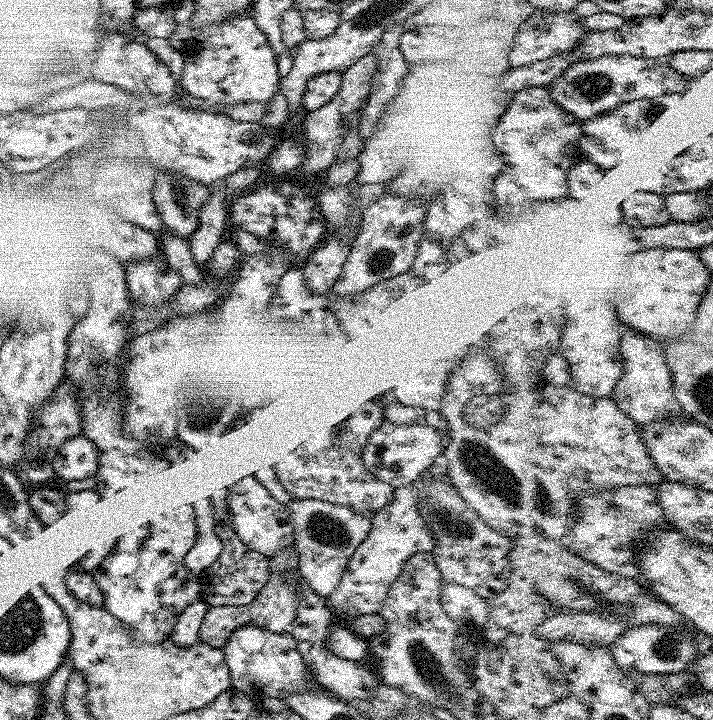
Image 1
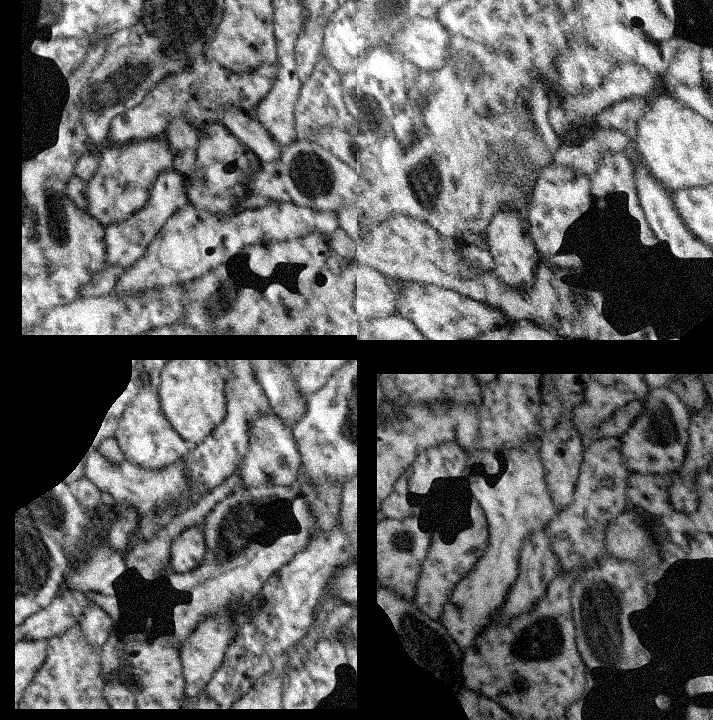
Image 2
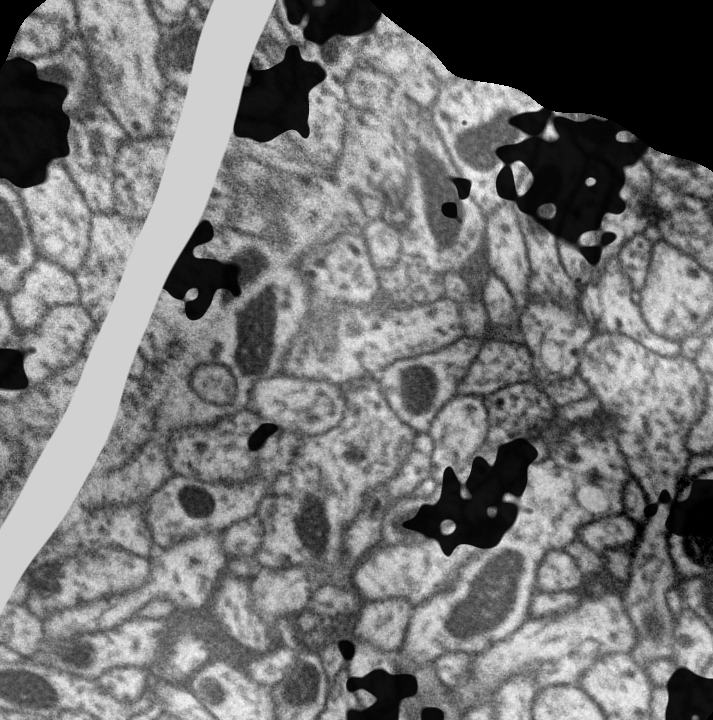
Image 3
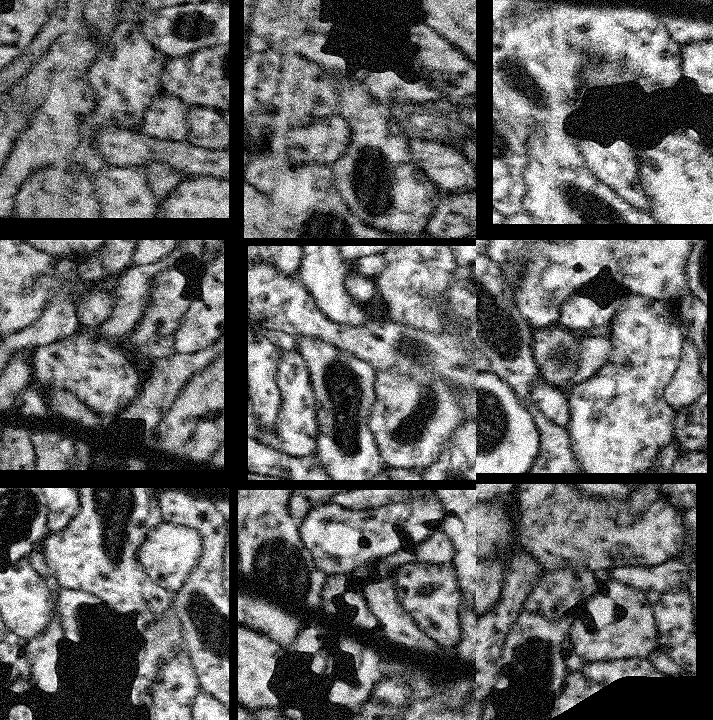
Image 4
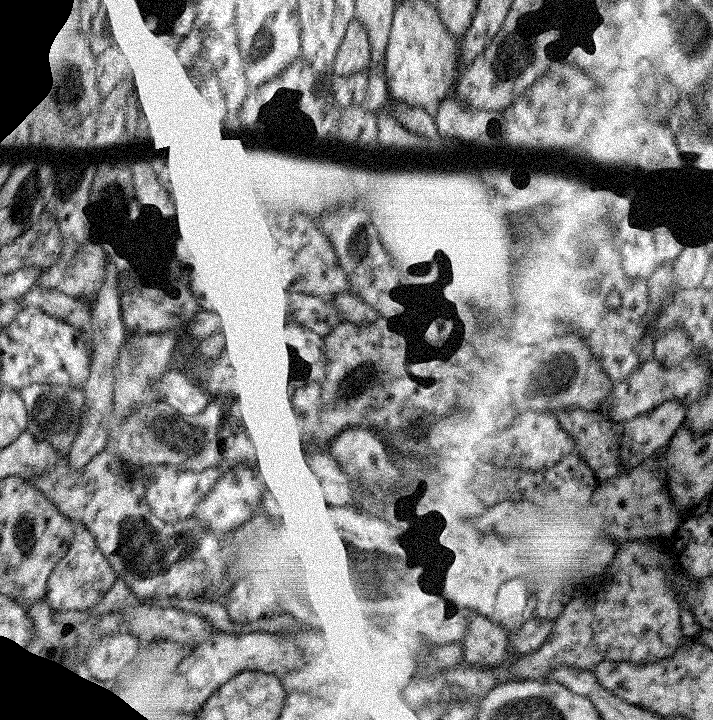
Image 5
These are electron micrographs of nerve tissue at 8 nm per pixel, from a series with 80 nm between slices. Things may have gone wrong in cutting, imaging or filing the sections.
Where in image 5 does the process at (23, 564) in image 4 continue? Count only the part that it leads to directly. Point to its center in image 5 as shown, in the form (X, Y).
(534, 440)

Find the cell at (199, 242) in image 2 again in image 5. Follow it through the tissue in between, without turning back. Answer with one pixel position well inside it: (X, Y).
(292, 254)

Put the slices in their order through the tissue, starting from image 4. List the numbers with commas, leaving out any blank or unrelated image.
4, 1, 3, 5, 2

